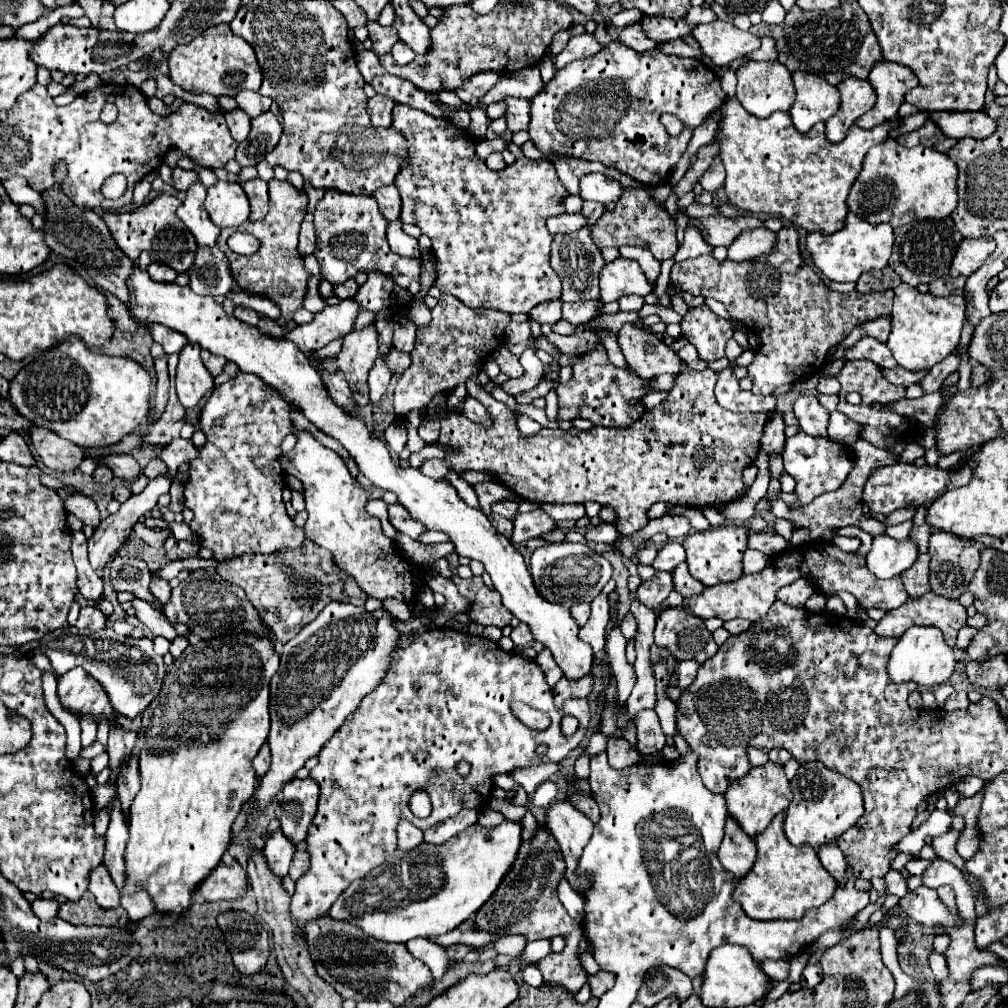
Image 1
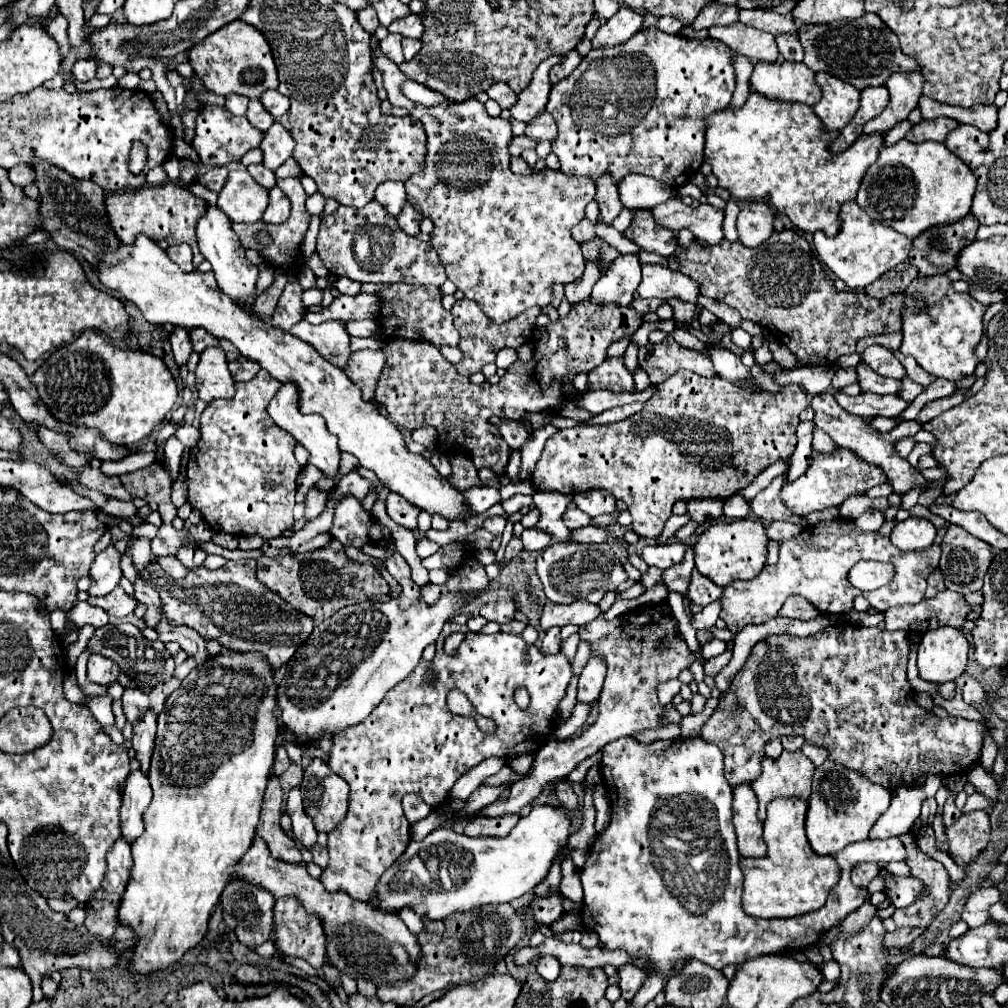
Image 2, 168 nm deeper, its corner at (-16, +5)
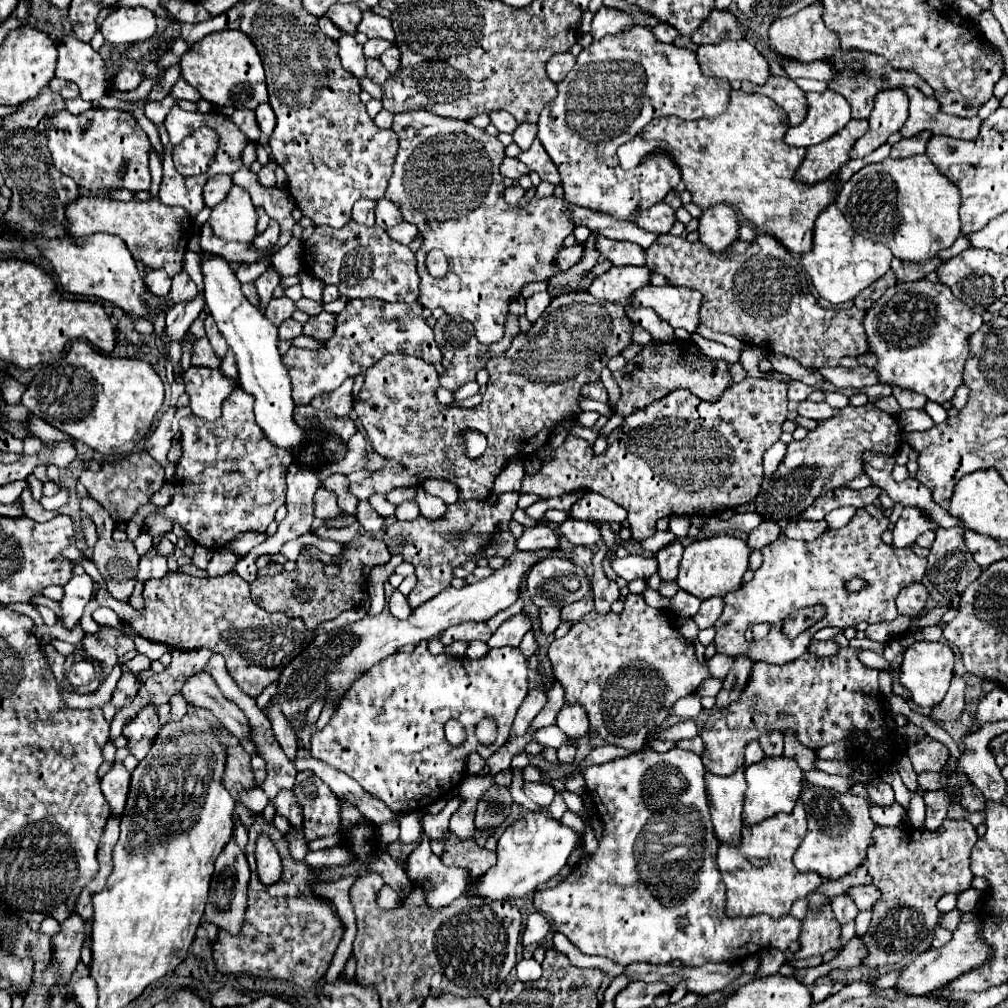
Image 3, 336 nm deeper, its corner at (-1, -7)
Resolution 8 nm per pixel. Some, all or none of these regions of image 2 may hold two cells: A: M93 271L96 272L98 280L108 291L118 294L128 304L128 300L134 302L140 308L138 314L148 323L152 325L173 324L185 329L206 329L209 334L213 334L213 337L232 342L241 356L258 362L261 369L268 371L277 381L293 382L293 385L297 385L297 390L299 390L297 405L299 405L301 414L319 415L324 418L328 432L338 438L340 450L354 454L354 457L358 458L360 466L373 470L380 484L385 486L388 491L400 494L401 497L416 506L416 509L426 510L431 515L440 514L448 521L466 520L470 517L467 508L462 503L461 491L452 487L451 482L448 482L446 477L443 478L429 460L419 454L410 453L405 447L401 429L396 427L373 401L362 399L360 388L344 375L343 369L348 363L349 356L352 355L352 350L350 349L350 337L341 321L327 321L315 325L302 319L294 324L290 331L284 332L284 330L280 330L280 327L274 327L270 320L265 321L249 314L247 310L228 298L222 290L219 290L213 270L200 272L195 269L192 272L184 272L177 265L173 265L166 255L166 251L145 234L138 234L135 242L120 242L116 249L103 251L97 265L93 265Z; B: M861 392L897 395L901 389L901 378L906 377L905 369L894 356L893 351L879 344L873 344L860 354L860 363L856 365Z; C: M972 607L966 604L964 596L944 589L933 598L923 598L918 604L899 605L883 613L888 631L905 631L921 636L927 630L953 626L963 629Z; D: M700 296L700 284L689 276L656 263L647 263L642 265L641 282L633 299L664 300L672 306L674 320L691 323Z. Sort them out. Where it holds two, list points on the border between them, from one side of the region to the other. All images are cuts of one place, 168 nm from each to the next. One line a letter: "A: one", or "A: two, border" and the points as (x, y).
A: two, border (289, 333), (306, 341), (326, 360), (342, 369)
B: two, border (860, 364), (867, 365), (881, 375), (900, 380)
C: one
D: two, border (665, 301), (676, 297), (695, 303)

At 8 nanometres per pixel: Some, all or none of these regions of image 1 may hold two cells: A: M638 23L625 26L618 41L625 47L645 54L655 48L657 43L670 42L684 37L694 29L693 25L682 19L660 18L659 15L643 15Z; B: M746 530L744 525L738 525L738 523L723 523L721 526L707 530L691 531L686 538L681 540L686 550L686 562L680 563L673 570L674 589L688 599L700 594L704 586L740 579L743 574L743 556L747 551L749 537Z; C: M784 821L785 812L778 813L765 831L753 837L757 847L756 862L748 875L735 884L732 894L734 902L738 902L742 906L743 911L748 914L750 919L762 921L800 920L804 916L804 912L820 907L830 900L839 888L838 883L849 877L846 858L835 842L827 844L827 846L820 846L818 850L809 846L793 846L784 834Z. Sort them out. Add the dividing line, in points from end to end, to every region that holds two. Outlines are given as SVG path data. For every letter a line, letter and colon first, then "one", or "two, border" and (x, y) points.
A: two, border (639, 22), (642, 31), (656, 43)
B: two, border (686, 562), (689, 571), (705, 585)
C: two, border (817, 850), (816, 854), (820, 864), (838, 882)

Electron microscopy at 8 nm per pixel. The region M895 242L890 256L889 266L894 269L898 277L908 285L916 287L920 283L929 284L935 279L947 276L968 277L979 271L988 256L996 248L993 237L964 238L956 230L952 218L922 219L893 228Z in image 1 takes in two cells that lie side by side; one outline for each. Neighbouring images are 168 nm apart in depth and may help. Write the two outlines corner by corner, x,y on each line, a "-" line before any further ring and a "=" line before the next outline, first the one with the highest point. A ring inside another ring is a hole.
952,218
922,219
893,228
895,242
890,256
889,266
894,269
898,277
908,285
916,287
920,283
929,284
935,279
949,276
950,266
965,238
956,230
=
993,237
965,238
954,255
949,276
967,278
975,271
979,271
995,248
996,242

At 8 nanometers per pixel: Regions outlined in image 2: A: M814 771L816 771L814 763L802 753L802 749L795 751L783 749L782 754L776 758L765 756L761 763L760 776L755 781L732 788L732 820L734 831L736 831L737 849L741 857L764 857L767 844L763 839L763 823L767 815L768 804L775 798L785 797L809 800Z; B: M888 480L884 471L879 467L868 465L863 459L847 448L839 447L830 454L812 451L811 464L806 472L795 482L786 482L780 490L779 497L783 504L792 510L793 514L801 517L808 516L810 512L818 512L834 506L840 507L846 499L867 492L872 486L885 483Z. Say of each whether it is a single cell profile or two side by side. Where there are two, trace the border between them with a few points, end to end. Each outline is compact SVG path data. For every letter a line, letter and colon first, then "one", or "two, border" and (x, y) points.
A: two, border (751, 783), (751, 790), (757, 802), (756, 816), (763, 822)
B: one

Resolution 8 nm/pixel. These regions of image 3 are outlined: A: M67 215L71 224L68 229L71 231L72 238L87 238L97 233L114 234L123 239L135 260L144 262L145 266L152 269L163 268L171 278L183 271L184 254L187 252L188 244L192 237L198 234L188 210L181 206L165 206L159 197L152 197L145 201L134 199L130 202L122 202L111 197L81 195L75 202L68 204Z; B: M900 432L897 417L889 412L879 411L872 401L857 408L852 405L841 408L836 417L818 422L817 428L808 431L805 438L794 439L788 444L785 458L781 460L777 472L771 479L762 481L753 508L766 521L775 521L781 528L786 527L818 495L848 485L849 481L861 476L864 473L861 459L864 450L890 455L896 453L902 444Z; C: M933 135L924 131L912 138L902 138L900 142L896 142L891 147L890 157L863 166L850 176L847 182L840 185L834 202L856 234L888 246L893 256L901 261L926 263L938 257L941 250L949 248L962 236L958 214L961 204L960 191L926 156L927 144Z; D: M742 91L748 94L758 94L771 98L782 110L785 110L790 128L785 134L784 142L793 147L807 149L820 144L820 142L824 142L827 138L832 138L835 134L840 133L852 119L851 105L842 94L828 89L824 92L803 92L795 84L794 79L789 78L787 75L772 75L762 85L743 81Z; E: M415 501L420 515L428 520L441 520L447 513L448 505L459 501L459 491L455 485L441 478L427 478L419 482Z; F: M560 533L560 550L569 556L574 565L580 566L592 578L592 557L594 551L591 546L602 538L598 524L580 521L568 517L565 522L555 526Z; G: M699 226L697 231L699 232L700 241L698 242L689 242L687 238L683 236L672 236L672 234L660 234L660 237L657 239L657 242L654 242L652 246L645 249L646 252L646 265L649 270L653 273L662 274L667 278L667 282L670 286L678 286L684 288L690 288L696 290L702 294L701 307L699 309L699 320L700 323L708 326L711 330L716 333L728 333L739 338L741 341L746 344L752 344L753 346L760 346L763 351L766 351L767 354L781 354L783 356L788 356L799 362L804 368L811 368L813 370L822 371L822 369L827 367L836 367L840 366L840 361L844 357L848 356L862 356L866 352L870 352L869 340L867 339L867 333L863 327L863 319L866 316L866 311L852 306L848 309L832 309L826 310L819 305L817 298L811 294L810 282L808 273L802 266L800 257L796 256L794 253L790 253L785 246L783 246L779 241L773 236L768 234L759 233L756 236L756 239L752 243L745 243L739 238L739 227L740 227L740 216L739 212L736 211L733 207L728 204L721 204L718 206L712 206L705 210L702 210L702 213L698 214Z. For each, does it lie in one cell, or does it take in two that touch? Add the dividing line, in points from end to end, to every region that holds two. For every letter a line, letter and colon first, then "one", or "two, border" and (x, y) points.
A: one
B: one
C: two, border (925, 153), (899, 158), (889, 157)
D: two, border (806, 93), (806, 115), (799, 123), (790, 127)
E: two, border (419, 483), (427, 493), (440, 497), (447, 505)
F: two, border (561, 536), (574, 545), (590, 547)
G: two, border (740, 239), (737, 239), (721, 251), (715, 251), (699, 241)

